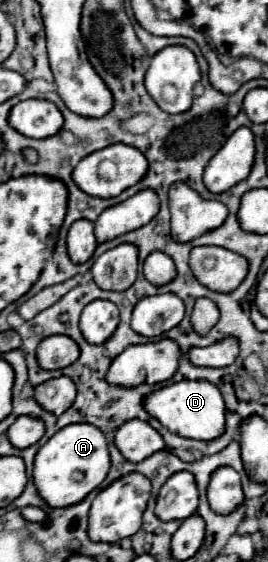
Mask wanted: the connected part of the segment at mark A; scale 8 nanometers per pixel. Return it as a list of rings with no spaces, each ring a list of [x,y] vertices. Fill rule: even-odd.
[[[69,424],[43,444],[35,456],[33,482],[41,498],[53,508],[65,508],[81,502],[91,490],[95,490],[109,472],[107,440],[93,424]],[[81,472],[81,480],[73,480],[71,474]]]

